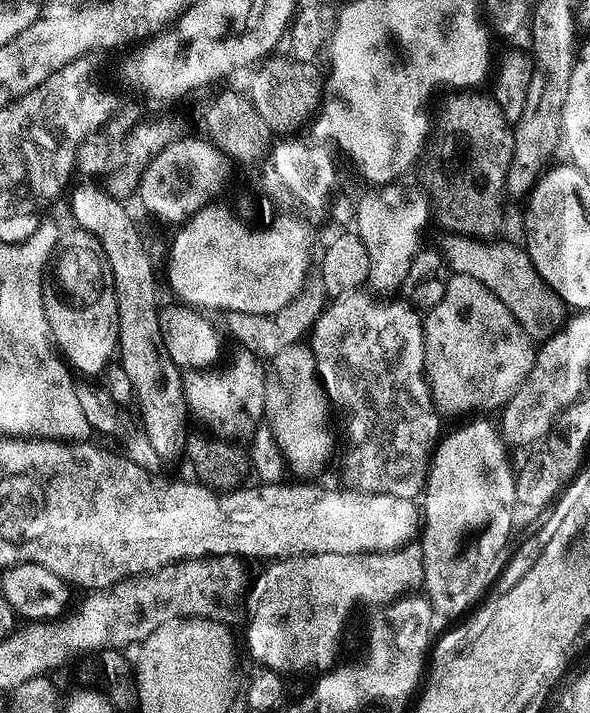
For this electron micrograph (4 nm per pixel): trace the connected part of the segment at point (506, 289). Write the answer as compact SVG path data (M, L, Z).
M469 236L449 237L446 248L442 250L446 266L451 273L474 278L486 285L518 321L519 326L529 336L547 337L556 323L563 317L564 305L549 287L542 282L541 275L534 269L526 248L510 242L475 242Z

